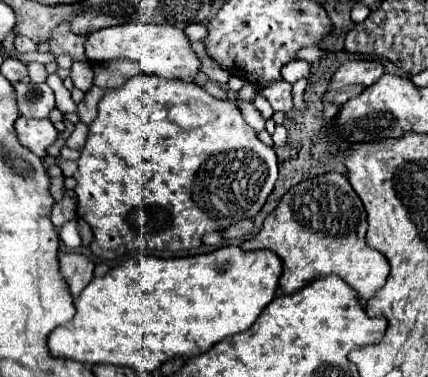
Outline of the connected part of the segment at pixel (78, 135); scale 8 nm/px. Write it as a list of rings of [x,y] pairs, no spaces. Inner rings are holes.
[[[78,122],[75,124],[70,137],[66,139],[66,145],[70,149],[78,149],[80,151],[84,147],[84,143],[86,143],[86,135],[88,135],[88,127],[84,123]]]

